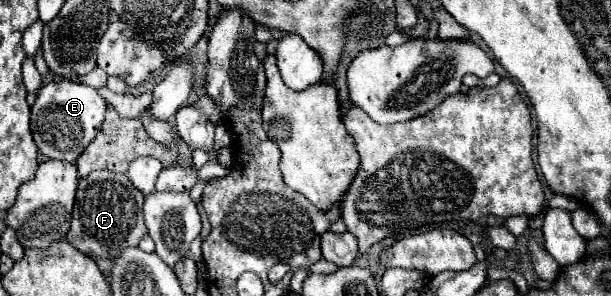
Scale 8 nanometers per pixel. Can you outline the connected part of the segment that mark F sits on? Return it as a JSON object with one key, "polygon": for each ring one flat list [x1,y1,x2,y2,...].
{"polygon":[[108,170,92,172,78,182,72,224,66,240,74,248,90,256,104,274,110,274,116,258,120,256,120,250,124,250,124,246,138,246,140,240,148,234,142,216,142,204,144,196,140,194,140,190,136,190,136,186,132,186,126,174]]}

